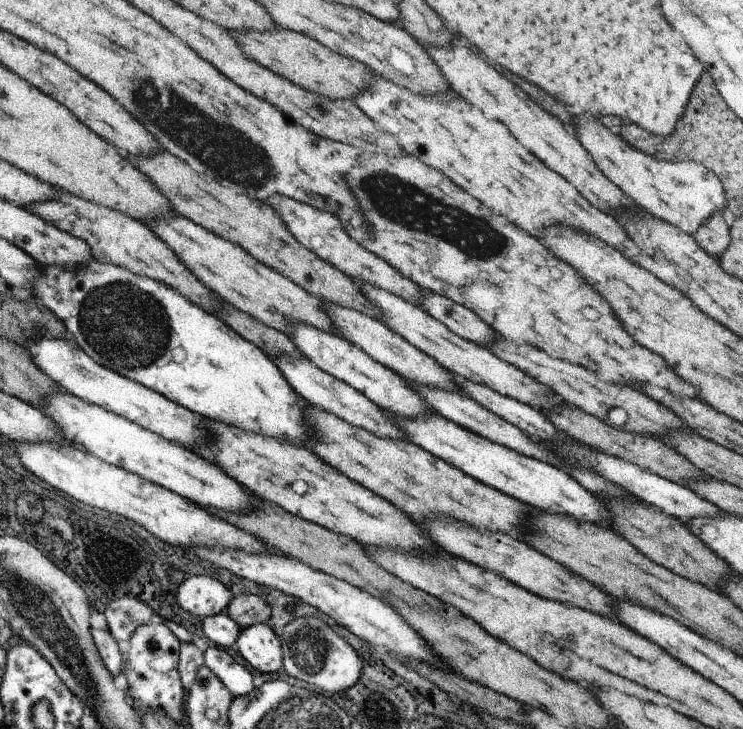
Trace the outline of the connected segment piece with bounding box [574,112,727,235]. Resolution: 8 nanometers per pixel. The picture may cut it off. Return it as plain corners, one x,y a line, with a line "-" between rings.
584,112
580,116
580,120
576,116
574,124
576,124
576,132
574,132
576,138
590,153
600,172
616,186
619,186
642,210
646,210
646,212
654,215
661,221
670,223
689,235
694,234
698,227
716,211
720,211
723,214
725,204
727,203
723,184
716,174
709,171
703,164
694,161
658,160
652,154
643,153
641,150
629,145
620,134
612,132
598,118
594,120
594,116
588,114
588,112

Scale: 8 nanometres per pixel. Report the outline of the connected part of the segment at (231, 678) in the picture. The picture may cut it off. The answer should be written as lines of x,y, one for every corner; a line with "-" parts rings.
211,644
203,651
205,665
220,678
236,697
248,694
254,689
254,677
244,664
232,659
232,656
216,645

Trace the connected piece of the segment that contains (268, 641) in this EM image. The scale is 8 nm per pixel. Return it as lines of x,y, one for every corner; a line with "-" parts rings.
267,622
241,629
236,644
240,656
261,674
274,674
282,668
283,646

